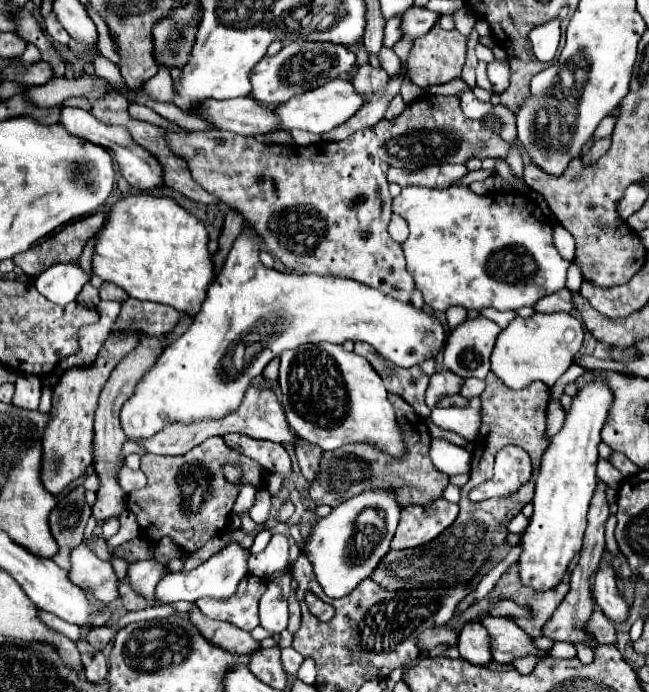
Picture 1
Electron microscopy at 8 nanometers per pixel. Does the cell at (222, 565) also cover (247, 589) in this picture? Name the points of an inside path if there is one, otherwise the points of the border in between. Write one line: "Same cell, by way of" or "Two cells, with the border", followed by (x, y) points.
Two cells, with the border (194, 604), (203, 597), (226, 599), (234, 595), (238, 584), (249, 575)

